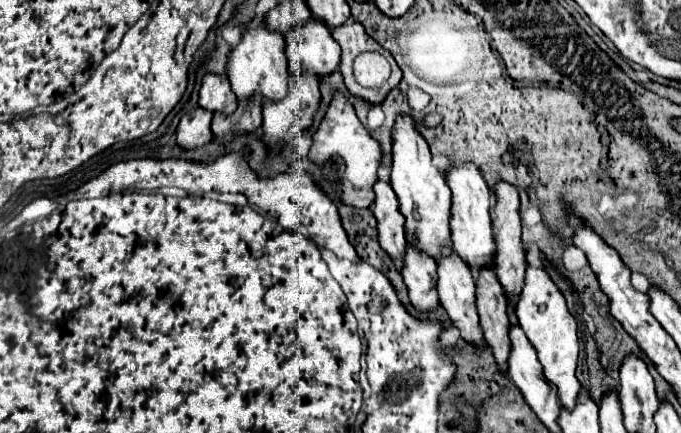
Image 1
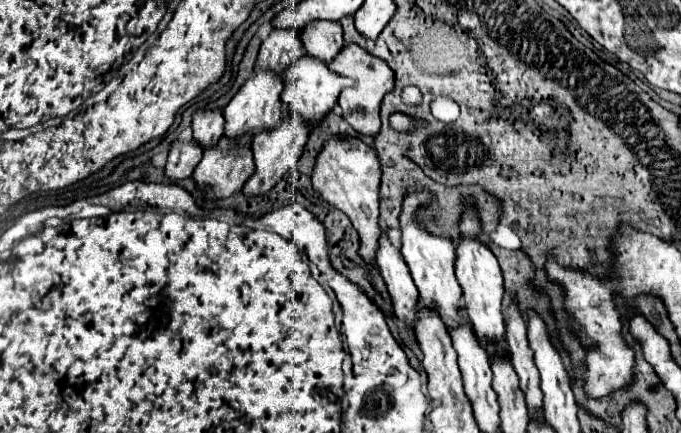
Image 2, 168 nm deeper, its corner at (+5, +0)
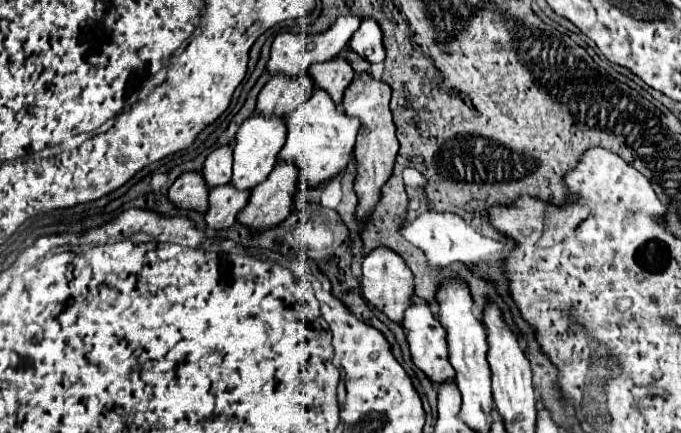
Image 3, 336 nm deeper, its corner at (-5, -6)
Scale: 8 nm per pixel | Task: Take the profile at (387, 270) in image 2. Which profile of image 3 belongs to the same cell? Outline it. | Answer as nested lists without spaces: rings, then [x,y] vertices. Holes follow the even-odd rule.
[[[414,302],[406,310],[404,328],[408,332],[408,344],[412,362],[428,376],[434,388],[444,382],[452,382],[456,372],[448,362],[448,342],[444,342],[444,328],[432,316],[428,304]]]

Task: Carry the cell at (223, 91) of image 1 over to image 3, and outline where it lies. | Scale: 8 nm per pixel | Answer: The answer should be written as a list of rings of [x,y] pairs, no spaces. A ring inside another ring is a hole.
[[[222,146],[222,148],[214,150],[208,156],[202,174],[204,174],[208,190],[216,188],[220,184],[228,184],[232,178],[232,150],[230,150],[230,146]]]

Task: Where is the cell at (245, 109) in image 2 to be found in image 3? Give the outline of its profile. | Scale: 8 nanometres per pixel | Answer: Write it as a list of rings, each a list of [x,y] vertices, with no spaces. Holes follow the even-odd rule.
[[[252,114],[244,124],[240,126],[236,134],[236,146],[234,146],[234,174],[232,174],[232,186],[238,190],[252,190],[260,182],[268,178],[272,168],[276,166],[276,156],[282,150],[286,140],[286,126],[280,118],[262,118],[260,114]]]

